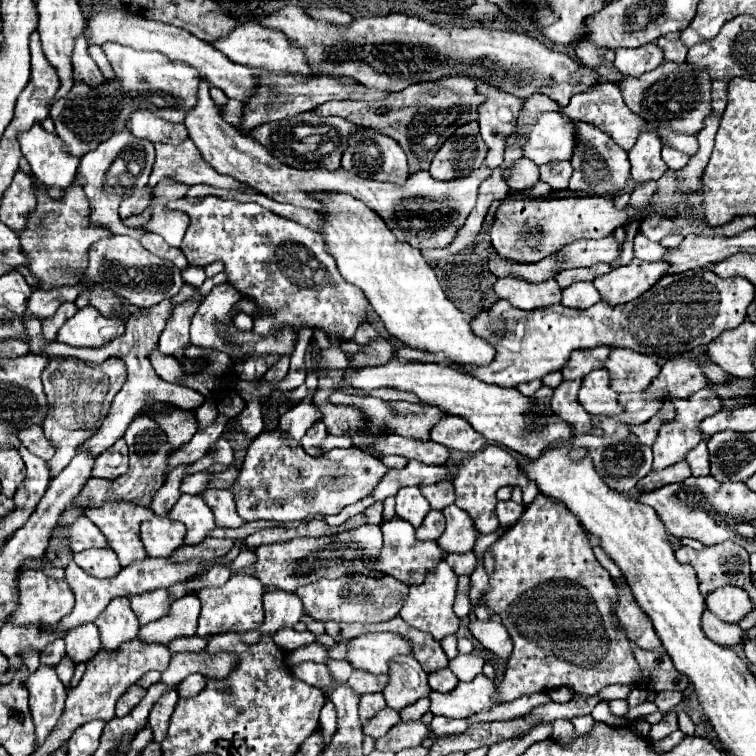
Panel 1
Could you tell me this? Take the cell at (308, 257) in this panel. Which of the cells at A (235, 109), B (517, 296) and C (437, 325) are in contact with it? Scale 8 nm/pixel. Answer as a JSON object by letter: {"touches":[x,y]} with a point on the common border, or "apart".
{"A":"apart","B":"apart","C":{"touches":[341,274]}}

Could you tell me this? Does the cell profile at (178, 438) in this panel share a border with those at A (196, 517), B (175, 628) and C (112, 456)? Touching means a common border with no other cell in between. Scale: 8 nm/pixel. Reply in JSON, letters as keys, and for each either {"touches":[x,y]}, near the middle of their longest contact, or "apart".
{"A":"apart","B":"apart","C":"apart"}

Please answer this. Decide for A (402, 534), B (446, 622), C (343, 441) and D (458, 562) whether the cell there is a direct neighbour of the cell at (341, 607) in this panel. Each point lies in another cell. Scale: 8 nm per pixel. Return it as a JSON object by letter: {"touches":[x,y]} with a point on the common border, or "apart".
{"A":{"touches":[397,579]},"B":{"touches":[403,602]},"C":"apart","D":"apart"}

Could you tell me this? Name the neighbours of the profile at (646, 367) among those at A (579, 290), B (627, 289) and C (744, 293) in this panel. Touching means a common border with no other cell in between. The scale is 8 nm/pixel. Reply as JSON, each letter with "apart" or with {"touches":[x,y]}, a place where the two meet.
{"A":"apart","B":"apart","C":{"touches":[638,352]}}

